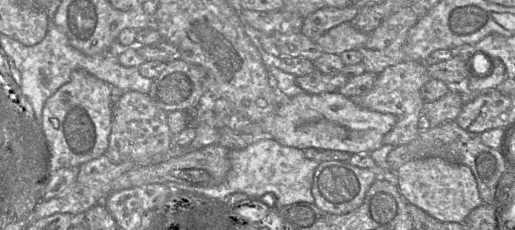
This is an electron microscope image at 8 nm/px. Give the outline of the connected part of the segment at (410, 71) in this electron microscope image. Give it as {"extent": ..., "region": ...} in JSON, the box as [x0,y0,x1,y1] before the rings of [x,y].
{"extent":[350,60,430,147],"region":[[[405,60],[379,73],[369,92],[350,99],[364,109],[396,116],[396,124],[384,136],[383,145],[397,147],[410,143],[418,134],[418,120],[420,115],[423,112],[425,113],[425,102],[421,97],[420,91],[430,80],[428,66],[425,63]]]}

